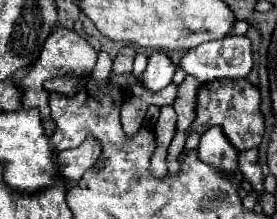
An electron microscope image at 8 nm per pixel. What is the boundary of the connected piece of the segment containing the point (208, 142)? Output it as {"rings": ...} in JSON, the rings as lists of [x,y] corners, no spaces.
{"rings":[[[213,126],[209,128],[199,142],[199,158],[223,172],[237,172],[237,150],[225,138],[223,130]]]}

